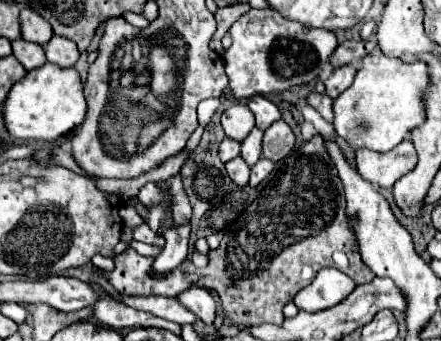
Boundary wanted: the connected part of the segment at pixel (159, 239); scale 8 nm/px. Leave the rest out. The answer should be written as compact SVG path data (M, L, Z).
M141 224L141 226L133 228L133 238L141 240L145 244L157 244L157 246L165 244L165 238L163 236L155 236L155 232L147 224Z

